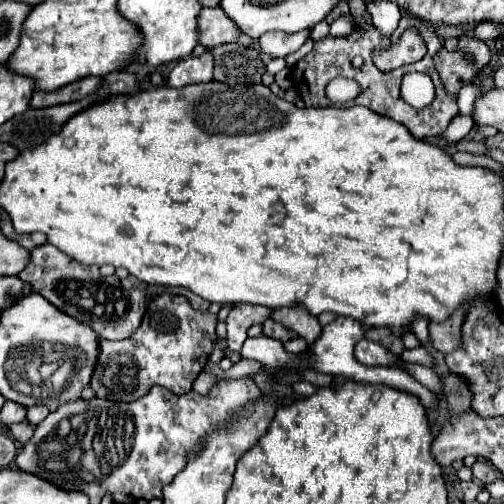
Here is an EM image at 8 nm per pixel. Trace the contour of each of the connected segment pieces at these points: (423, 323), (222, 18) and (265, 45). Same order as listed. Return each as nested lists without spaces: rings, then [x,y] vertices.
[[[416,316],[416,319],[411,326],[412,332],[416,335],[422,345],[430,341],[428,324],[428,320],[425,317]]]
[[[203,8],[199,14],[199,42],[203,46],[221,46],[221,44],[231,44],[237,42],[239,36],[243,36],[243,32],[235,26],[235,22],[231,22],[231,18],[227,18],[227,14],[223,14],[223,10],[219,8]]]
[[[301,30],[301,32],[295,32],[295,34],[283,34],[283,32],[269,32],[269,34],[263,34],[259,38],[259,46],[265,54],[277,58],[285,58],[293,52],[297,52],[305,40],[311,36],[311,30]]]

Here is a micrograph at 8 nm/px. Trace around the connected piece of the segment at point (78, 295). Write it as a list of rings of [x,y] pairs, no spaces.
[[[41,244],[31,250],[31,262],[19,274],[23,282],[33,286],[33,292],[47,298],[53,306],[63,310],[65,314],[77,318],[83,324],[89,324],[101,338],[105,340],[125,340],[129,338],[141,324],[141,318],[153,300],[153,286],[139,282],[129,276],[119,280],[117,276],[101,276],[97,266],[83,266],[65,254],[61,254],[51,244]]]

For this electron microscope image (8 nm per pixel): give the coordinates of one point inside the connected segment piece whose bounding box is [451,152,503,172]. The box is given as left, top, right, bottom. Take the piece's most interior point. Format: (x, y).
(462, 158)

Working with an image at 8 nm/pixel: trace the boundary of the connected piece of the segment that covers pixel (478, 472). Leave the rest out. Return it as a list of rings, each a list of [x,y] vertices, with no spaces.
[[[473,466],[473,476],[479,478],[479,480],[483,480],[483,484],[485,484],[485,482],[491,482],[491,480],[497,478],[493,466]]]

